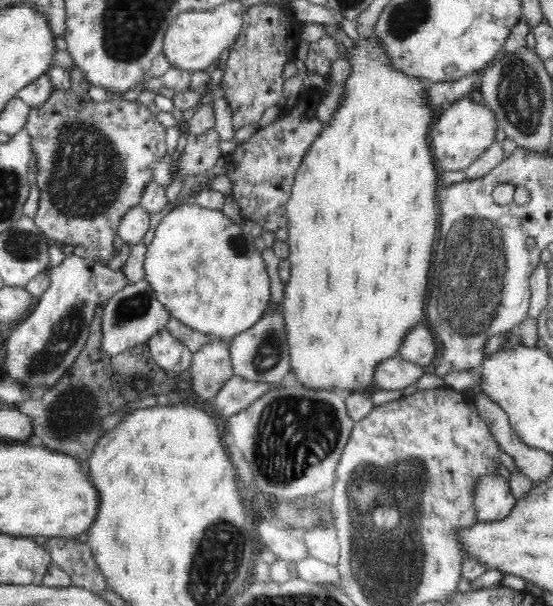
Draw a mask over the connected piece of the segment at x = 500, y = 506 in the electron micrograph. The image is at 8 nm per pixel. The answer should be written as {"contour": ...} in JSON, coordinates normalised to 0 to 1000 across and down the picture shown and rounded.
{"contour":[[[872,784],[854,807],[854,828],[864,856],[873,861],[886,861],[888,858],[911,855],[929,835],[933,820],[926,815],[913,787],[906,784]]]}

